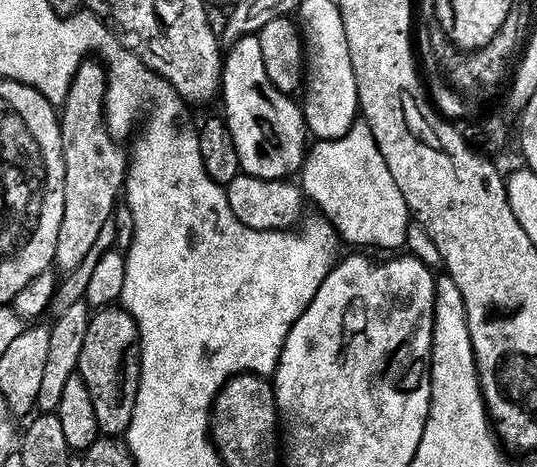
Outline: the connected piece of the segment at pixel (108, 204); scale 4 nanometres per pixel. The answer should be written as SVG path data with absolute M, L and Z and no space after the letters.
M89 59L79 66L71 84L67 102L61 107L61 128L63 131L63 158L67 164L65 175L65 219L61 223L61 235L57 239L55 265L70 275L80 269L105 223L113 220L111 212L115 200L120 200L127 184L129 157L123 154L118 140L112 137L107 126L107 89L109 74L98 60Z

